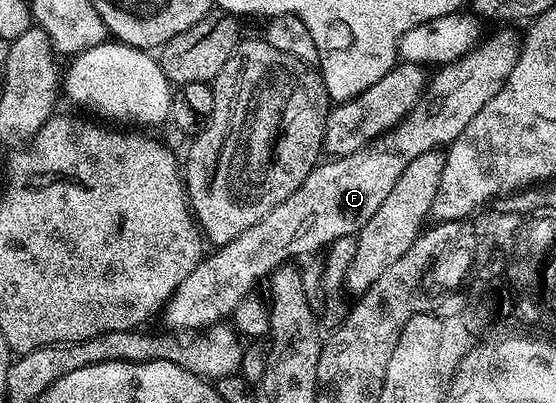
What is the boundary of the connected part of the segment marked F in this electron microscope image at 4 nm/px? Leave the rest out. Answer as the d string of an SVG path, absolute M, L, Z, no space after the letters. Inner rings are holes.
M496 32L493 36L485 35L475 46L468 49L468 53L454 62L443 65L436 77L431 77L426 91L420 97L419 102L404 115L403 120L399 120L389 132L384 132L378 139L371 140L366 146L354 150L354 154L346 154L335 158L325 159L317 163L312 169L312 173L286 198L286 202L278 202L262 222L254 222L250 230L242 230L238 238L231 240L229 244L221 244L215 249L212 257L201 259L190 274L176 287L176 293L166 305L168 312L167 327L172 330L203 330L211 324L224 322L233 315L235 308L243 299L246 299L253 291L256 280L271 277L277 268L287 265L295 256L308 256L311 252L327 249L335 240L343 236L356 236L374 218L378 211L378 206L382 206L382 201L386 199L386 194L394 187L394 182L402 178L402 170L418 158L418 154L435 152L443 149L449 144L453 144L466 130L466 126L474 119L474 114L502 90L506 78L510 78L510 70L520 57L522 40L519 35L512 32Z

